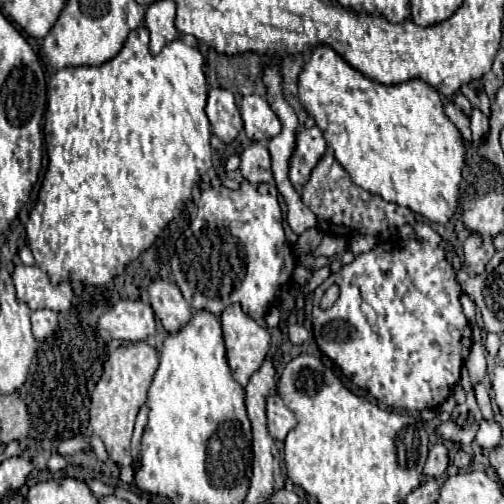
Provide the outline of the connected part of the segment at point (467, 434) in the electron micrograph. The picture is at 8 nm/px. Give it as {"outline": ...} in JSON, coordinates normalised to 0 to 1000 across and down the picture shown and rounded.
{"outline":[[[938,776],[938,784],[927,784],[923,800],[915,800],[899,812],[895,831],[871,847],[871,863],[899,879],[935,883],[954,835],[958,835],[958,823],[946,804],[942,776]]]}

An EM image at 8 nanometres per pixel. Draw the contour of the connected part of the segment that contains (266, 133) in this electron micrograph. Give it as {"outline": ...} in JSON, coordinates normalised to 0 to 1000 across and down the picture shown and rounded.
{"outline":[[[490,188],[478,200],[478,236],[498,280],[534,280],[554,268],[558,244],[538,208],[518,188]]]}

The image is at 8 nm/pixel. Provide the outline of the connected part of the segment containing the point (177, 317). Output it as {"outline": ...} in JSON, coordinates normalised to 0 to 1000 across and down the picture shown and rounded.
{"outline":[[[315,554],[296,565],[296,601],[335,661],[355,657],[383,625],[383,609],[363,593],[347,562]]]}

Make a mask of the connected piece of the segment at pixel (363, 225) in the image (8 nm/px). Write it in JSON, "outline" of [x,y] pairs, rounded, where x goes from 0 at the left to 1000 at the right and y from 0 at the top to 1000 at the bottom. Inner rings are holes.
{"outline":[[[657,296],[645,300],[641,315],[617,339],[613,359],[601,367],[597,395],[625,423],[629,450],[645,466],[661,466],[661,470],[748,466],[768,454],[792,454],[806,444],[819,448],[825,442],[823,425],[812,413],[772,403],[772,399],[756,395],[752,387],[712,375],[700,363],[700,355],[692,351],[692,343],[669,323]]]}

